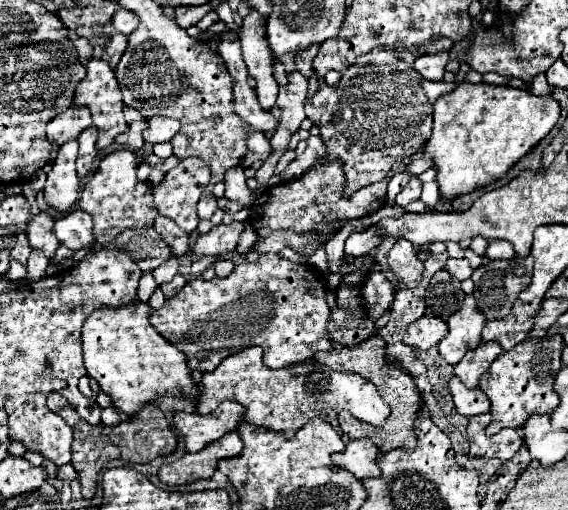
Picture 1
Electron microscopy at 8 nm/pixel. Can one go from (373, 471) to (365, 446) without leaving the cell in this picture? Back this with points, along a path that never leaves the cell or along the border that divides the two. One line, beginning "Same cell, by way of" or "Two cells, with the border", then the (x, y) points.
Same cell, by way of (361, 460)

